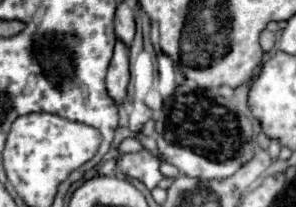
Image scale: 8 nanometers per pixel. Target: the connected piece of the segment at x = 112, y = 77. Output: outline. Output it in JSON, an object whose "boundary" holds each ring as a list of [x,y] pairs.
{"boundary":[[[117,40],[107,72],[107,92],[115,102],[123,102],[127,96],[127,84],[129,84],[127,58],[129,58],[129,48],[121,40]]]}

